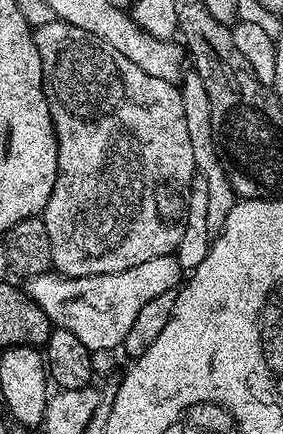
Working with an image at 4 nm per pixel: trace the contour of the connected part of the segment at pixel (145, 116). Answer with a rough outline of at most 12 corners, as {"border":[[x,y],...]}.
{"border":[[56,18],[41,212],[68,279],[172,254],[197,174],[178,86]]}

